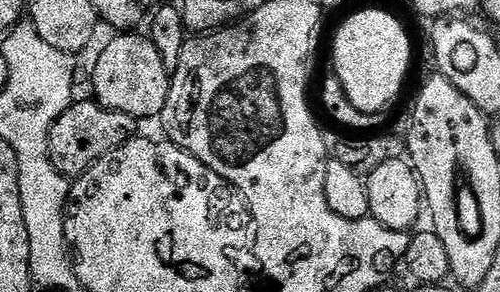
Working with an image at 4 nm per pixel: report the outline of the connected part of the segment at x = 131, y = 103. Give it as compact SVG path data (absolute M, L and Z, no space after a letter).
M118 34L110 45L103 47L100 60L93 64L94 92L97 100L108 110L124 110L135 118L142 116L161 117L170 93L171 73L160 62L160 53L150 40L149 35Z

